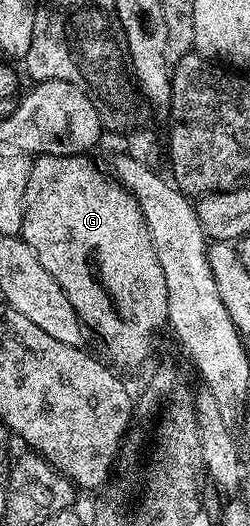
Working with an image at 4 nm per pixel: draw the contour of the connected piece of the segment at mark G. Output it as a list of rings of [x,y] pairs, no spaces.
[[[40,155],[32,161],[26,183],[22,236],[30,247],[34,247],[42,267],[54,275],[58,287],[62,287],[81,321],[104,340],[112,356],[111,364],[136,369],[147,363],[160,328],[168,325],[166,275],[162,275],[162,263],[158,263],[158,255],[138,203],[119,181],[107,172],[104,174],[90,158],[88,155]]]

